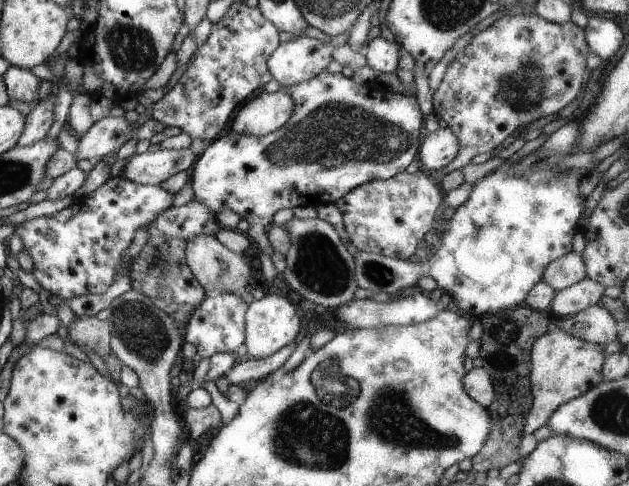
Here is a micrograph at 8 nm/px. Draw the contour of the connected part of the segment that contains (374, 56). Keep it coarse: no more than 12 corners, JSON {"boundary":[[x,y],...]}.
{"boundary":[[376,37],[363,54],[377,74],[397,71],[402,48]]}

